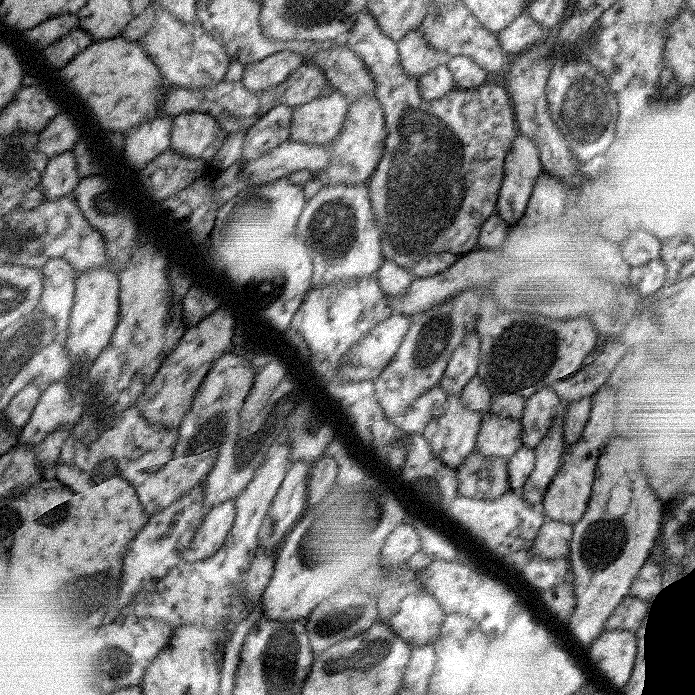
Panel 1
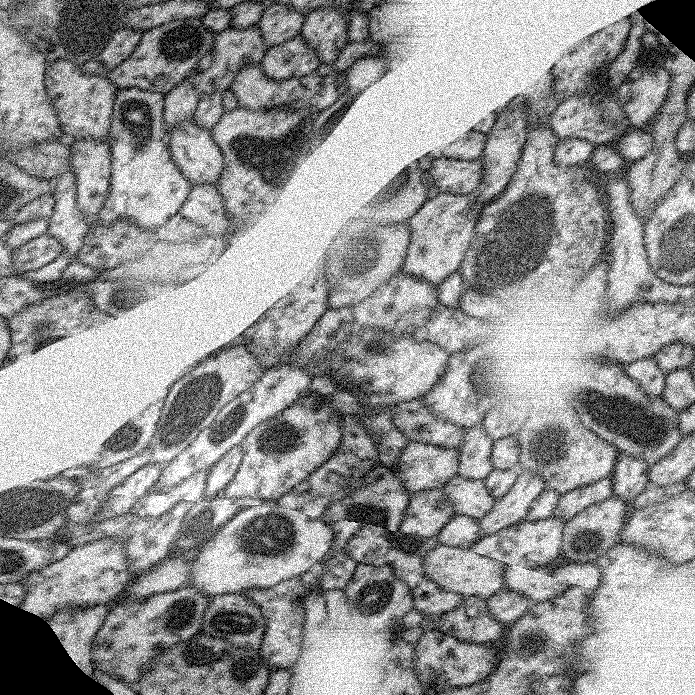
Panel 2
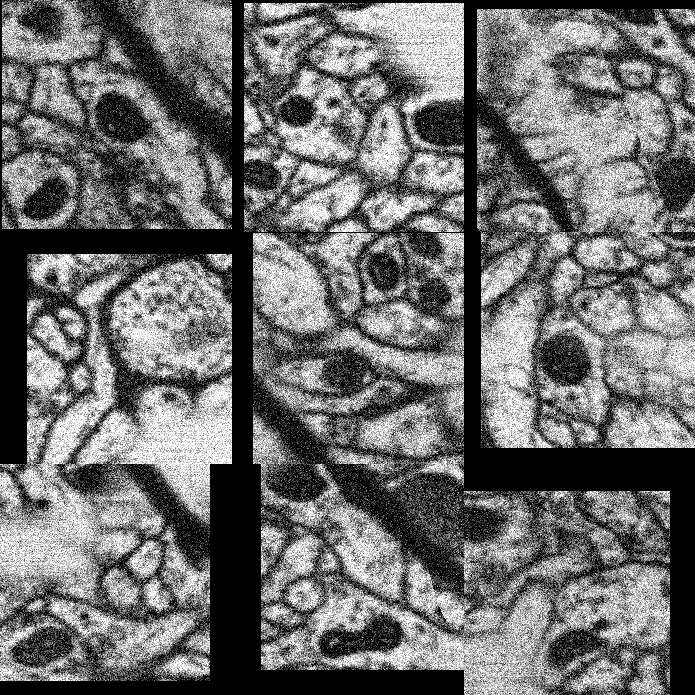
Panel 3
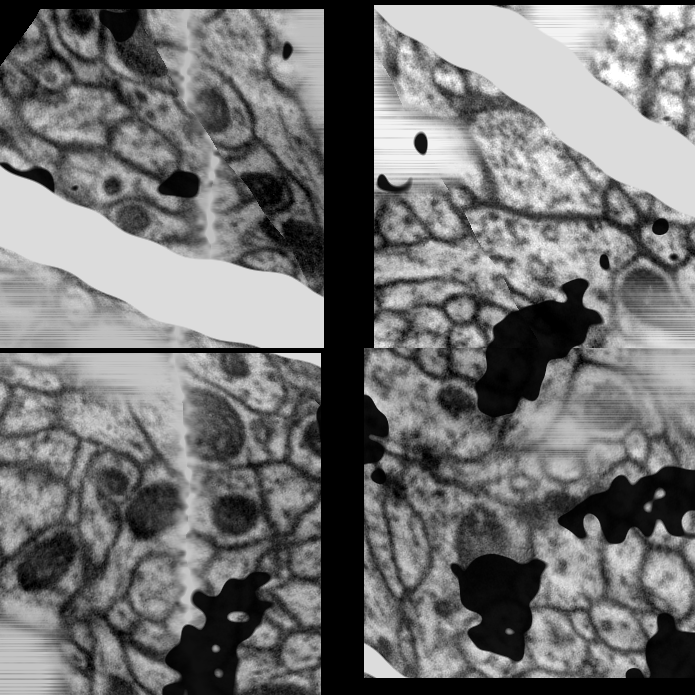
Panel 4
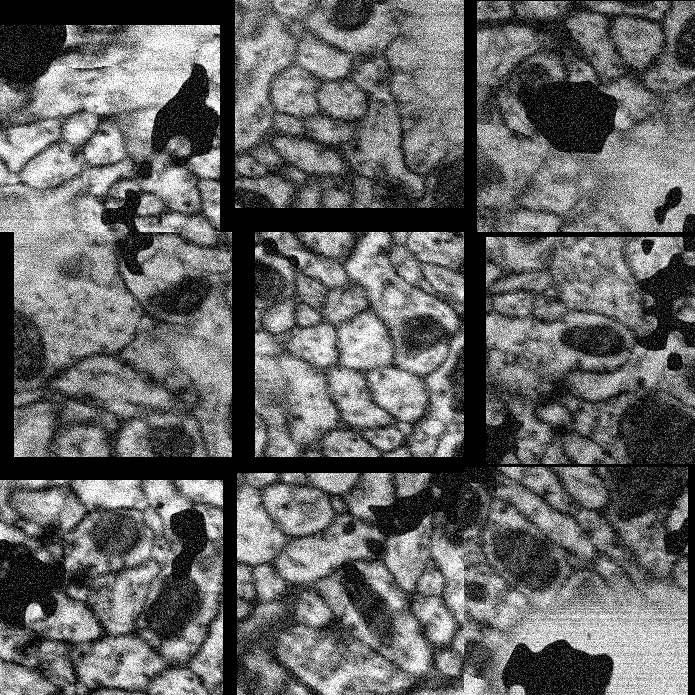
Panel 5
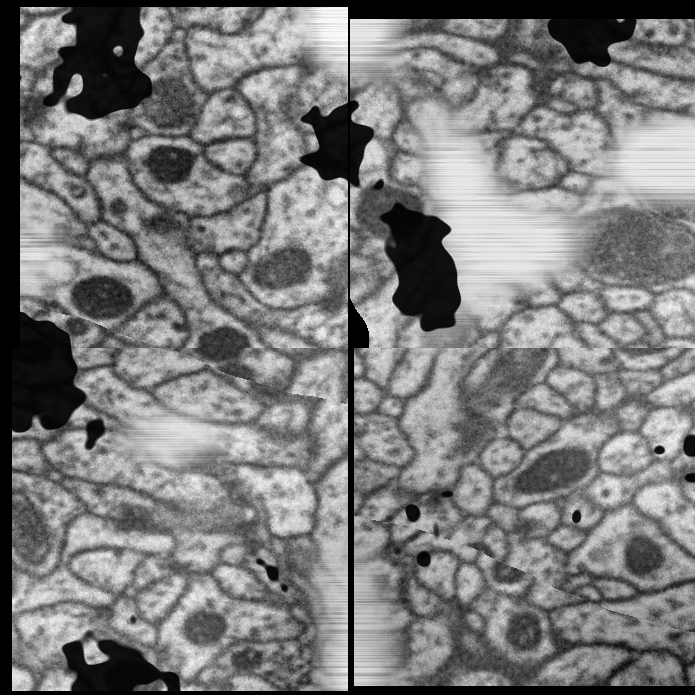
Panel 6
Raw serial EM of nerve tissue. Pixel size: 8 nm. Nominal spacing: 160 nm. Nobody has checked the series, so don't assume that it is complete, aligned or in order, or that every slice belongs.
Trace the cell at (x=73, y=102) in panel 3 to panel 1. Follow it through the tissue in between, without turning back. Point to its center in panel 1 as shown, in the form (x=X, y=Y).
(x=481, y=267)

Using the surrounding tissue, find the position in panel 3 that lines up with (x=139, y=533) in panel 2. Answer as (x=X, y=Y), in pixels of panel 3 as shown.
(x=373, y=422)

